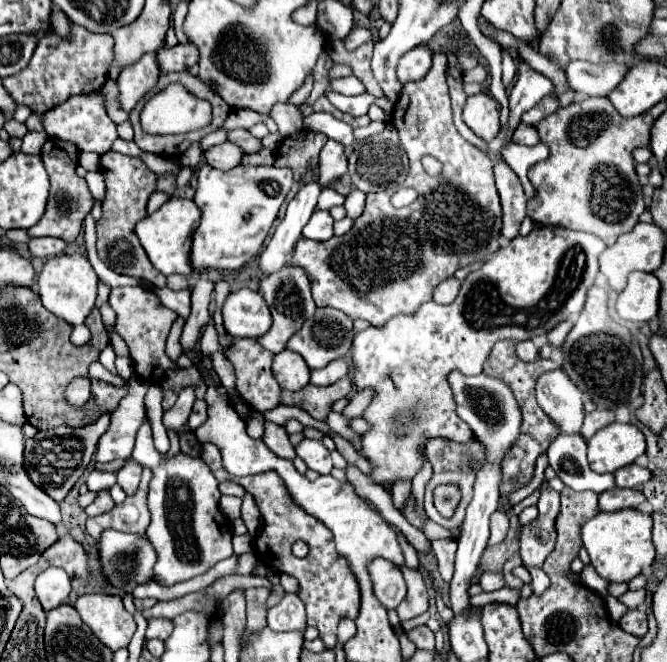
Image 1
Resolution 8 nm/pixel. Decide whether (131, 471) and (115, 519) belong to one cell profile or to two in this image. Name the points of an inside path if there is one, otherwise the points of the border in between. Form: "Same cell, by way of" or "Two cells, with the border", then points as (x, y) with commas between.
Two cells, with the border (127, 496), (134, 496), (135, 492), (137, 492), (141, 481), (142, 471), (144, 470), (144, 468)

